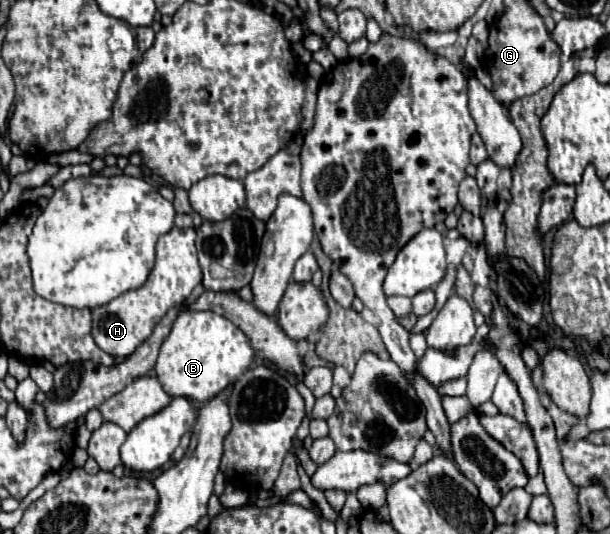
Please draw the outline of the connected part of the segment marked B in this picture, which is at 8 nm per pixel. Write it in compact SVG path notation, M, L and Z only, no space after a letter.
M183 311L177 315L171 333L163 339L155 377L167 395L181 395L203 403L245 373L253 359L255 355L247 337L229 319L211 311Z

